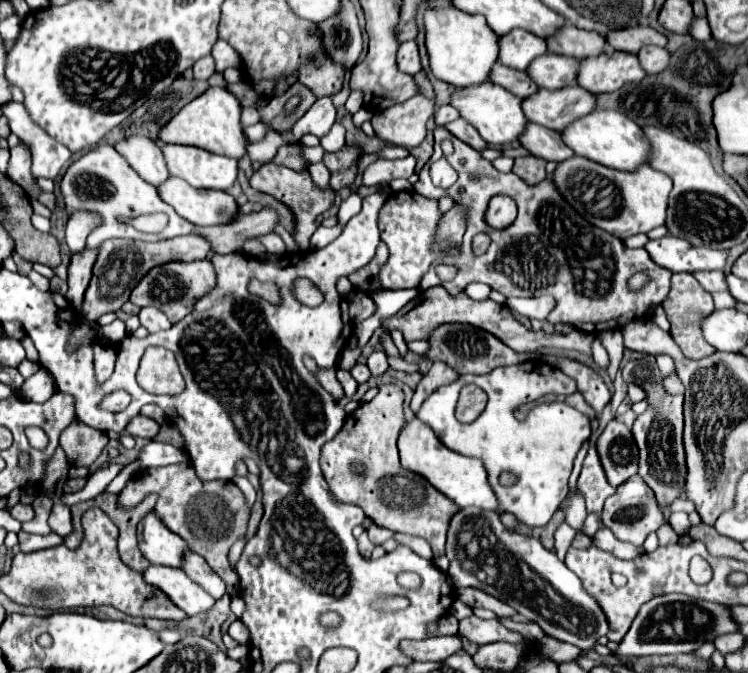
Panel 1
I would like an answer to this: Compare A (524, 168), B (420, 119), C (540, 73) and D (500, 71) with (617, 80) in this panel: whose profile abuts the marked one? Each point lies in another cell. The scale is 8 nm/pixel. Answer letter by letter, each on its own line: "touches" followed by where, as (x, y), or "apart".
A: apart
B: apart
C: touches (576, 73)
D: apart

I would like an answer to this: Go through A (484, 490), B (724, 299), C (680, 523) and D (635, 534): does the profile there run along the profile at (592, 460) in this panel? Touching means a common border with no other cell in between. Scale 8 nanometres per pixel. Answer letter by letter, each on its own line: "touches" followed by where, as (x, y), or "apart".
A: apart
B: apart
C: apart
D: touches (606, 500)

